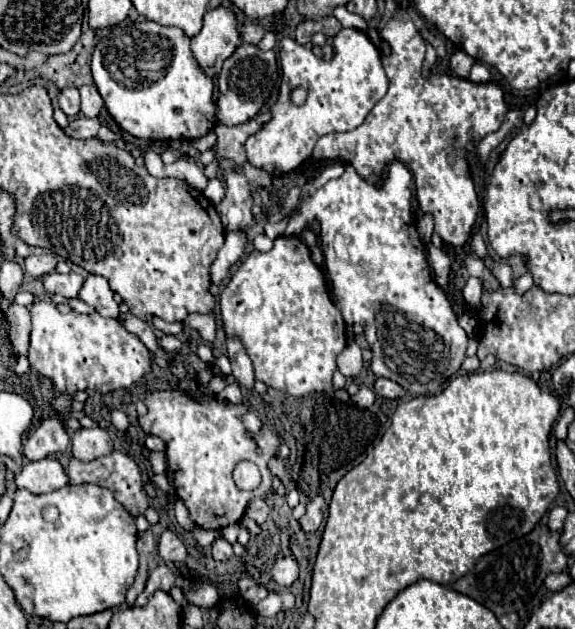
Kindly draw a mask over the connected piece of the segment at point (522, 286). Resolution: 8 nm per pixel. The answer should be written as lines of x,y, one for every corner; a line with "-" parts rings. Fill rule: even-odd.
527,272
522,277
513,280
512,285
518,294
524,294
534,285
533,277
530,272

